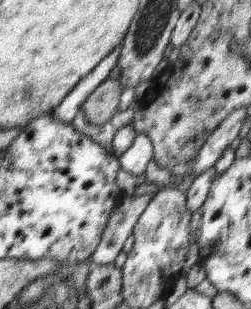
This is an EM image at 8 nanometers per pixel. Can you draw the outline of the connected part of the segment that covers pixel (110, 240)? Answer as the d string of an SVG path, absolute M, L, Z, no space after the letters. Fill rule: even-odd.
M147 191L141 196L124 197L120 200L108 226L104 228L103 238L100 240L95 254L90 256L93 267L114 262L123 248L123 243L132 234L141 214L147 209L151 199L155 197L155 194L151 193L151 191Z

